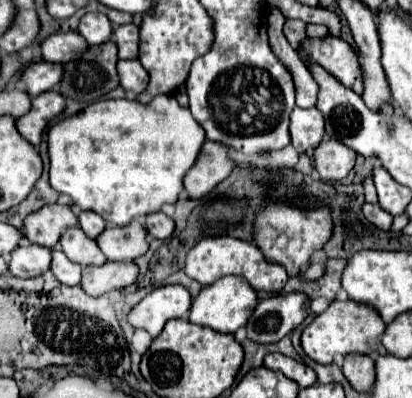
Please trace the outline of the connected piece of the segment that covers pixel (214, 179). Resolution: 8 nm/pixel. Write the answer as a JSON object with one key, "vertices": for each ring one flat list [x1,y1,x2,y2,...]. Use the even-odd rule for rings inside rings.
{"vertices":[[206,141,202,155,198,155,198,163,194,163,190,175,186,175,184,189,190,199,200,199,222,183,234,169,236,161,230,159,228,147,216,141]]}

